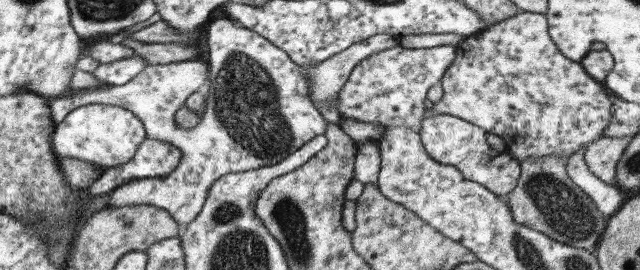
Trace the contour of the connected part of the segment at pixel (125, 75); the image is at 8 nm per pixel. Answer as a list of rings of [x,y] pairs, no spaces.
[[[134,51],[134,55],[124,57],[119,61],[98,63],[92,71],[92,75],[100,84],[123,85],[134,75],[137,75],[146,64],[144,59]]]

